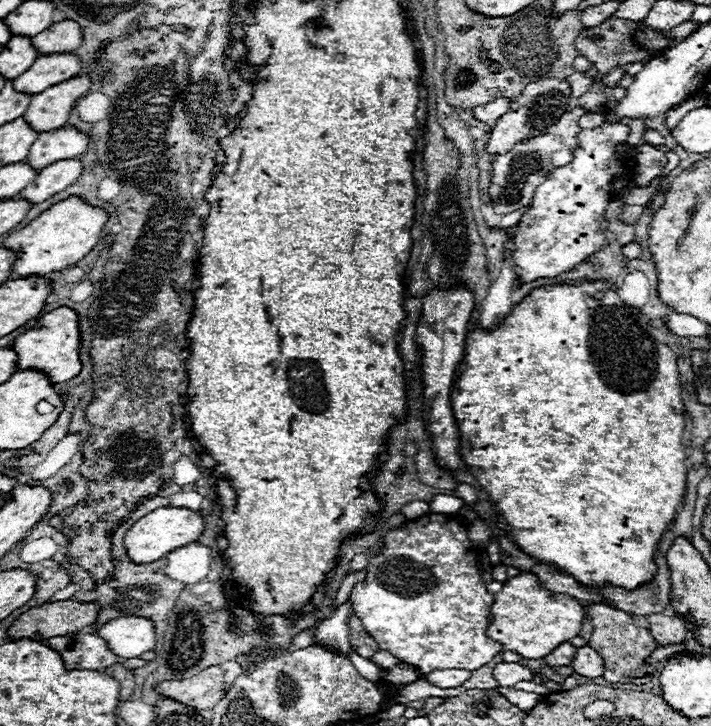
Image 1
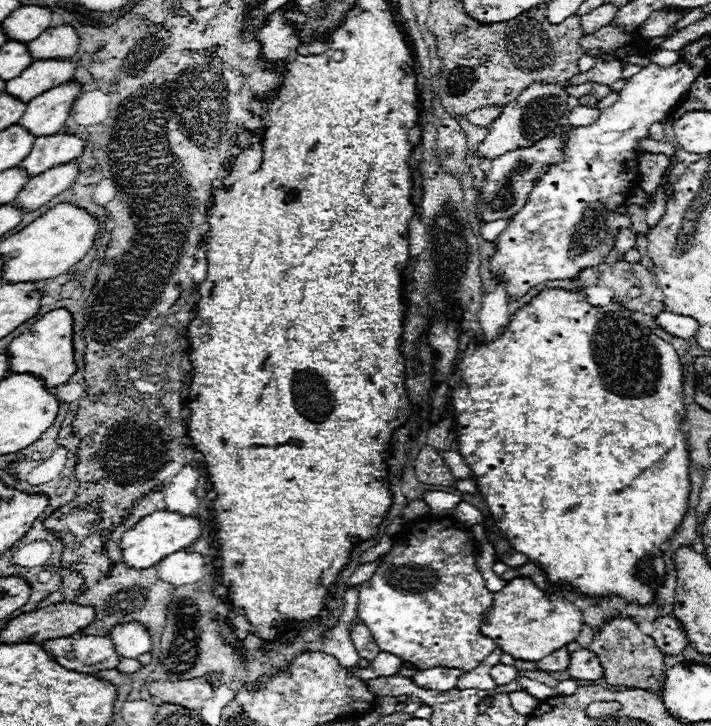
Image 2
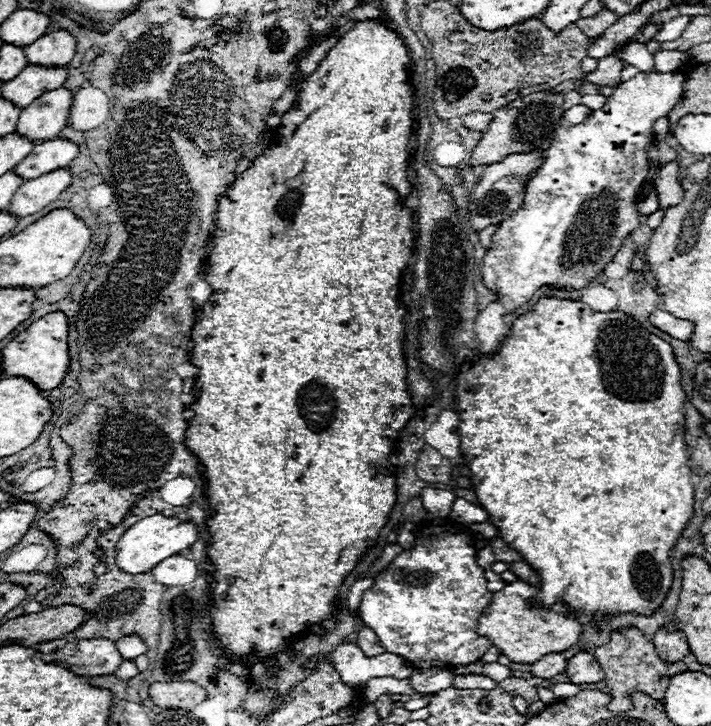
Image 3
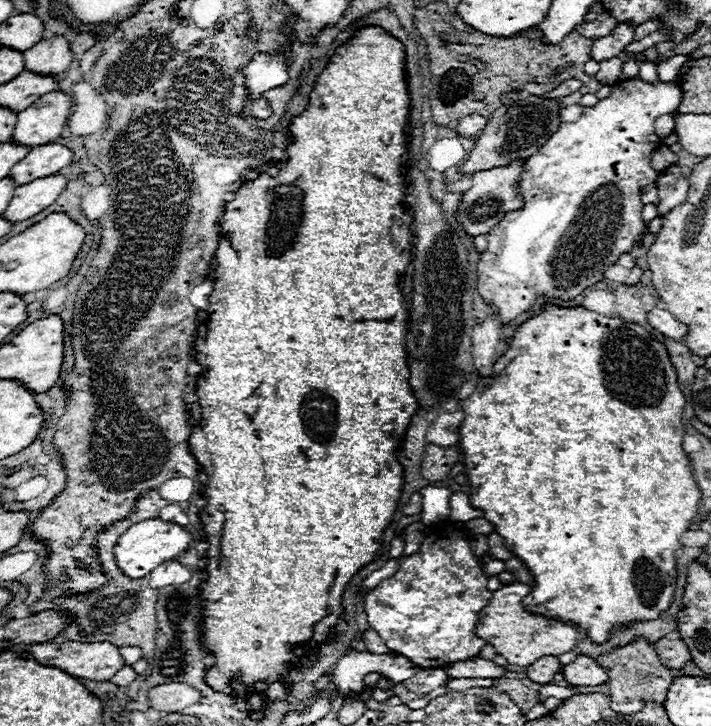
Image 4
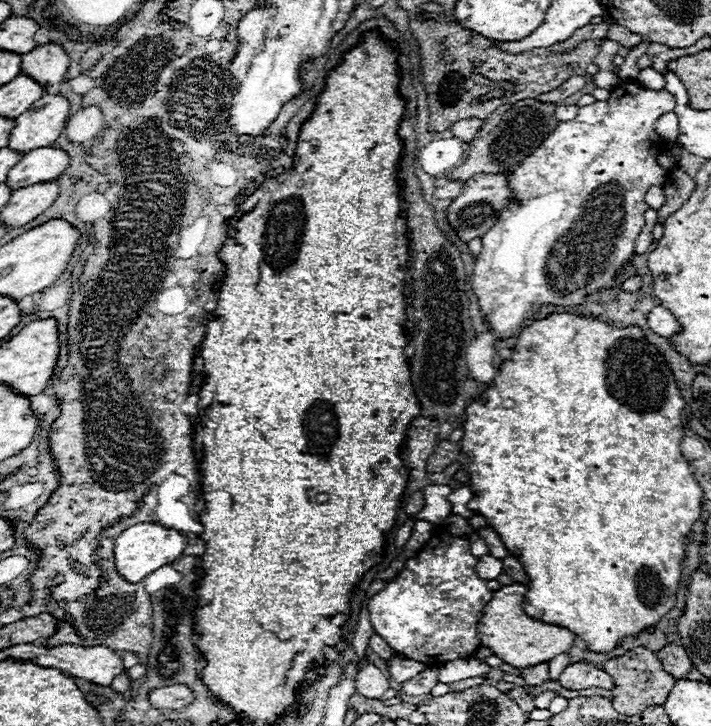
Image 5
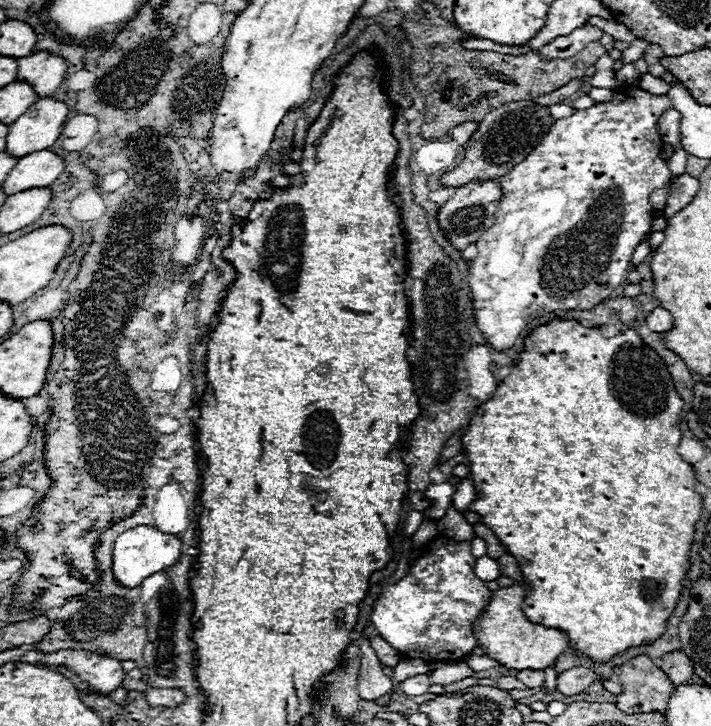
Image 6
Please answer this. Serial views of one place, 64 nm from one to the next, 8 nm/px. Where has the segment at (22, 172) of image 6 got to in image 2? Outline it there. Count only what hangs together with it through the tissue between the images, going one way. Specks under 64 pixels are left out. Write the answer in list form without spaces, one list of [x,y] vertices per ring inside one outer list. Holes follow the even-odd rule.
[[[54,134],[54,136],[42,136],[36,138],[34,148],[18,168],[26,170],[30,176],[42,174],[54,166],[74,162],[84,150],[84,142],[76,136],[68,134]]]

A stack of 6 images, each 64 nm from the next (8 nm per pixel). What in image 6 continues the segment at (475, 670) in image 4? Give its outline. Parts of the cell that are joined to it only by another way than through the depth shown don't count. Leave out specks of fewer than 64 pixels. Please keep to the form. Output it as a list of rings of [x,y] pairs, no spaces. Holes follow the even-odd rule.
[[[444,662],[440,668],[430,672],[430,682],[432,684],[450,684],[450,682],[458,682],[464,680],[472,674],[472,670],[464,664],[464,662]]]

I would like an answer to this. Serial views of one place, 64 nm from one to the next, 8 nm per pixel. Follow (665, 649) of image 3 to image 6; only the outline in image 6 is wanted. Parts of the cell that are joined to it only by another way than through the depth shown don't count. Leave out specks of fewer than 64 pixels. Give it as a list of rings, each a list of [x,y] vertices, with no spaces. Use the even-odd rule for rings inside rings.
[[[672,652],[670,656],[664,656],[664,658],[656,660],[656,664],[670,678],[670,682],[674,686],[686,684],[694,674],[694,668],[692,668],[692,664],[690,664],[690,660],[684,652]]]

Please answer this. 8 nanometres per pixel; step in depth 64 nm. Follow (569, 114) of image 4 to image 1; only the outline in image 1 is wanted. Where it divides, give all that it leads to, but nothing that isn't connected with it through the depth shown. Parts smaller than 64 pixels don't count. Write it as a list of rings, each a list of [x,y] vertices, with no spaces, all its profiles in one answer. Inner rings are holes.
[[[588,112],[586,116],[580,116],[578,126],[580,128],[596,128],[602,124],[602,114],[600,112]]]

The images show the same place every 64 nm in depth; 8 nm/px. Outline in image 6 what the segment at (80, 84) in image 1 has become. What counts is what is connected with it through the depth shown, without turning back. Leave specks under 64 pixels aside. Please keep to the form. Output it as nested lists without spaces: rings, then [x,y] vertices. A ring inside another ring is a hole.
[[[52,98],[36,100],[18,120],[10,124],[4,152],[14,158],[22,158],[30,152],[50,148],[58,140],[68,112],[70,110],[64,102]]]

